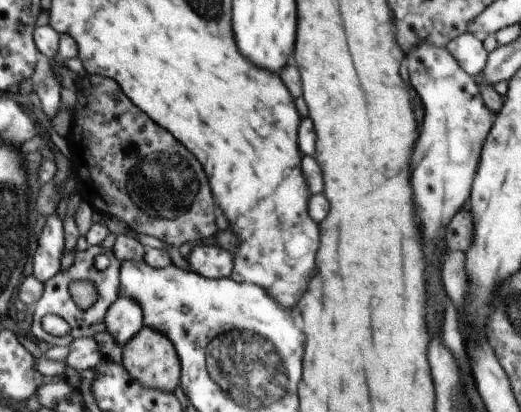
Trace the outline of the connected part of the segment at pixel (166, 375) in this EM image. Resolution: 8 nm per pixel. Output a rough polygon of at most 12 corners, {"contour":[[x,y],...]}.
{"contour":[[143,328],[123,345],[139,384],[172,392],[181,363],[165,334]]}

